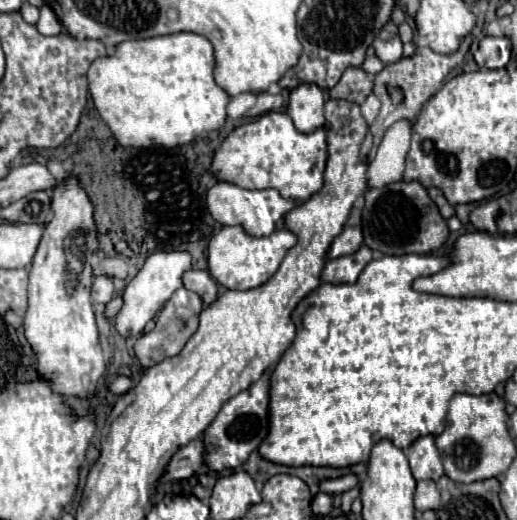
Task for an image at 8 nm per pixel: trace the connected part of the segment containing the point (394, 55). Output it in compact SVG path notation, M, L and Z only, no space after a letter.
M387 23L375 37L373 41L373 47L375 47L375 53L377 57L389 65L389 63L397 63L401 57L403 57L403 43L401 43L401 37L399 37L399 27L395 23Z

